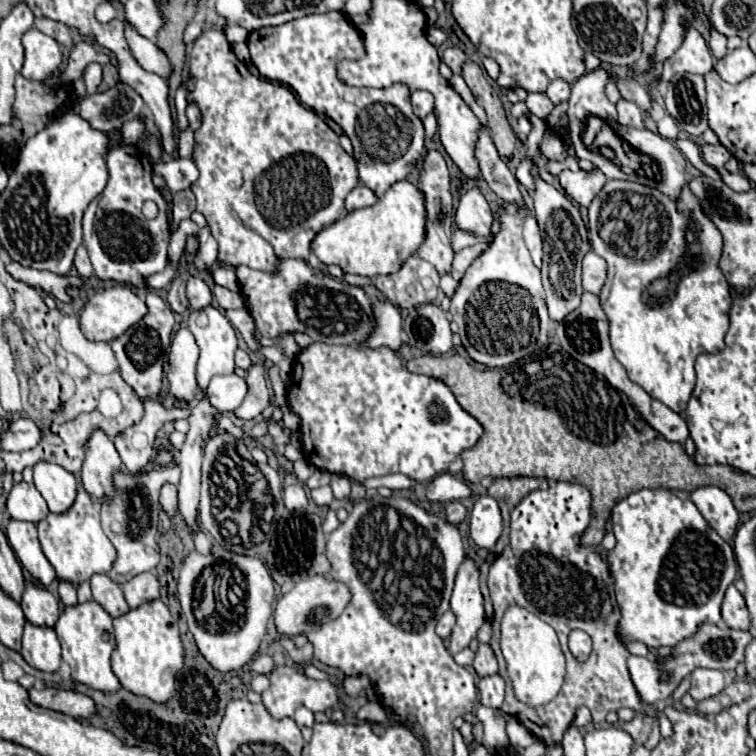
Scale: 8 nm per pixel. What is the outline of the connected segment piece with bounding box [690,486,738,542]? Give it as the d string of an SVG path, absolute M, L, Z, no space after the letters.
M704 486L690 494L690 500L696 504L704 520L728 542L732 542L736 528L738 528L738 510L732 504L732 498L716 488Z

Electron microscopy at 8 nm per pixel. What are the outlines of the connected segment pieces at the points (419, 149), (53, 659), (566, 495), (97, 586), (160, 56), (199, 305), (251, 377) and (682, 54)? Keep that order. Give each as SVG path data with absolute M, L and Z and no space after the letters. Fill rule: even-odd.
M342 12L310 14L310 16L300 18L300 20L292 20L292 22L288 22L288 24L276 26L276 28L260 28L260 30L256 30L256 32L252 32L252 34L248 36L248 48L250 48L252 62L254 62L254 66L258 68L260 76L290 86L290 88L298 94L298 100L300 100L306 108L310 108L310 110L314 110L314 112L318 112L318 114L324 114L324 116L332 118L332 120L334 120L334 122L344 130L344 134L352 140L352 148L354 148L354 154L352 154L352 156L354 156L354 160L356 160L356 164L358 164L358 176L360 176L360 182L362 182L366 188L370 188L378 198L380 198L380 196L382 196L382 194L384 194L384 192L386 192L394 182L398 182L400 178L406 178L406 176L416 168L418 160L420 160L422 154L424 154L424 128L422 128L420 118L414 116L414 112L412 112L412 106L410 106L410 90L408 90L408 86L404 86L404 84L394 84L392 88L384 88L384 90L376 90L376 88L352 88L352 86L342 84L342 82L336 78L336 62L338 62L338 60L344 60L344 58L360 58L360 56L364 54L364 46L362 46L362 40L360 40L358 30L356 30L348 20L346 20L346 16L344 16Z
M26 624L20 654L32 668L42 672L58 672L62 664L60 642L52 628L36 628Z
M556 482L548 490L536 490L522 498L522 502L510 512L510 542L500 556L490 566L488 588L494 604L492 618L492 650L498 656L500 674L506 680L506 700L502 710L514 716L526 726L530 734L540 738L546 746L560 746L564 732L574 720L574 712L580 704L596 708L596 724L606 720L610 710L622 706L632 710L642 710L644 702L640 700L626 660L630 652L618 636L620 608L614 596L614 580L604 558L580 544L582 532L594 520L592 514L592 496L582 484ZM510 604L524 606L558 632L560 640L568 640L570 630L584 630L592 638L592 652L586 662L578 662L570 650L566 650L566 680L560 694L540 708L528 708L514 698L510 676L506 672L504 658L498 648L500 640L500 620L504 610Z
M92 576L90 580L90 586L92 586L92 594L94 594L94 600L112 616L112 618L118 618L122 614L126 614L130 608L124 600L124 594L122 594L122 588L112 582L108 576Z
M126 26L124 36L132 48L132 54L142 64L142 68L146 68L148 72L154 72L162 78L168 78L168 74L170 74L168 58L164 56L164 52L160 52L160 48L156 44L152 44L150 40L144 40L134 28L128 28L128 26Z
M190 278L188 280L188 286L186 286L186 296L188 296L188 302L192 306L192 310L202 310L206 306L212 304L212 292L210 288L206 286L206 282L202 278Z
M258 360L250 370L248 370L248 396L244 398L244 404L234 410L236 418L246 418L252 420L262 414L262 410L270 404L270 394L266 388L266 366L264 360Z
M696 28L686 30L684 44L676 50L676 54L664 62L662 78L670 80L676 72L692 72L692 74L706 74L714 66L714 56L700 36Z

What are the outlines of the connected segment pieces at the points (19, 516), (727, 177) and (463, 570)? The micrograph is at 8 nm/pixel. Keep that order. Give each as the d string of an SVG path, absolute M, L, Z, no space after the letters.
M20 482L20 484L14 484L10 490L8 514L14 520L26 520L26 522L38 524L50 514L50 510L34 484Z
M724 170L722 174L722 180L724 180L724 184L728 184L732 190L736 190L736 192L746 192L746 190L750 190L750 180L744 176L744 174L730 174L728 170Z
M464 560L456 574L456 584L450 600L450 608L456 616L456 626L448 640L448 652L454 656L464 650L476 636L484 618L484 600L480 594L480 572L472 560Z

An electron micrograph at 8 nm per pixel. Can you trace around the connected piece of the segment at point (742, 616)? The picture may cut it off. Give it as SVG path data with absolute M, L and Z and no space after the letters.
M730 586L726 590L726 598L722 602L722 620L728 628L734 630L748 630L750 628L750 612L742 598L742 594Z

